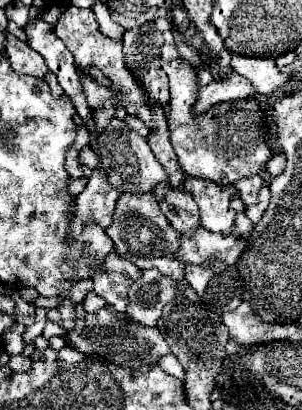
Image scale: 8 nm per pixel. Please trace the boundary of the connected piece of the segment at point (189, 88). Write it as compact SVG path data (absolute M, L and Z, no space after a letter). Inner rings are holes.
M164 18L154 20L154 28L164 34L166 44L162 48L162 68L170 78L170 136L172 146L178 154L178 164L188 176L208 178L218 184L234 184L246 176L260 174L266 168L266 162L274 156L268 146L270 128L266 122L266 110L258 104L252 108L252 98L240 98L221 102L206 110L204 114L194 114L192 106L198 98L198 74L184 58L180 58L178 46L172 36L172 26ZM208 114L208 120L204 118Z

